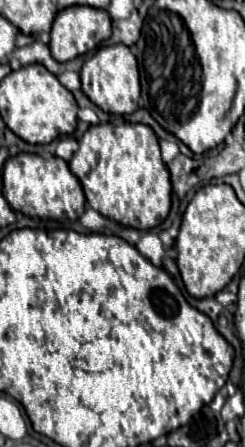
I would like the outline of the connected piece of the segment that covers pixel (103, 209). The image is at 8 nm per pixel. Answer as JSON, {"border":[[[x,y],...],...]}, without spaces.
{"border":[[[97,124],[91,126],[83,138],[79,140],[79,150],[73,154],[69,168],[75,176],[79,176],[79,182],[83,186],[87,204],[103,214],[105,218],[111,218],[123,226],[131,226],[137,230],[149,230],[159,226],[171,208],[171,184],[169,184],[169,170],[161,162],[159,154],[159,140],[153,134],[153,130],[145,124]]]}

